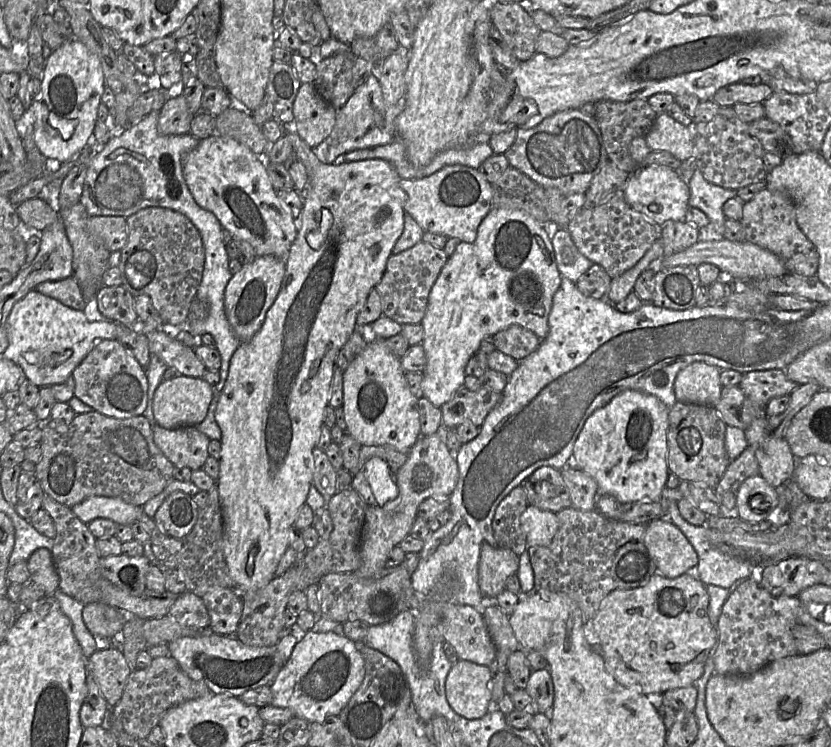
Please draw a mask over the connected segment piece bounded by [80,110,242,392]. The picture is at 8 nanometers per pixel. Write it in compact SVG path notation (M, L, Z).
M152 110L139 122L115 133L104 147L100 147L89 163L80 202L90 217L127 218L147 207L169 208L188 217L198 229L205 251L205 264L196 296L209 304L209 314L202 325L202 331L213 335L215 348L221 355L220 379L214 386L221 392L229 373L231 357L242 342L225 312L225 289L233 273L229 269L230 258L225 248L224 228L212 212L202 208L195 201L184 178L184 160L201 140L190 133L161 133L158 128L159 113L159 110Z

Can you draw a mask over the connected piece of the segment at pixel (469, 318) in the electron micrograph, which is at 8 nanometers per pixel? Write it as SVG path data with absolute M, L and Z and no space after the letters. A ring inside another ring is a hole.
M492 207L480 223L475 241L459 242L431 289L421 321L424 331L421 345L427 359L422 372L423 396L438 408L448 402L463 387L466 364L479 351L482 341L509 326L520 326L532 331L540 340L545 339L553 295L561 281L546 226L522 210Z

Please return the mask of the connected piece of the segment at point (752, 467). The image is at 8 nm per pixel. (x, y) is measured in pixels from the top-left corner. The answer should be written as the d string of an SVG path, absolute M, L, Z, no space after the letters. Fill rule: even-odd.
M748 446L738 457L731 460L718 487L714 489L717 498L727 490L736 493L747 478L759 475L759 465L755 457L756 449L757 447Z

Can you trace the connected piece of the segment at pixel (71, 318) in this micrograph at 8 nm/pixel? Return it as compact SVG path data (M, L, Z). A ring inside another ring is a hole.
M33 289L13 306L7 319L6 330L8 346L4 356L23 370L27 380L38 387L43 387L65 382L98 343L103 340L116 339L117 323L92 321L83 311L65 306L58 300Z

